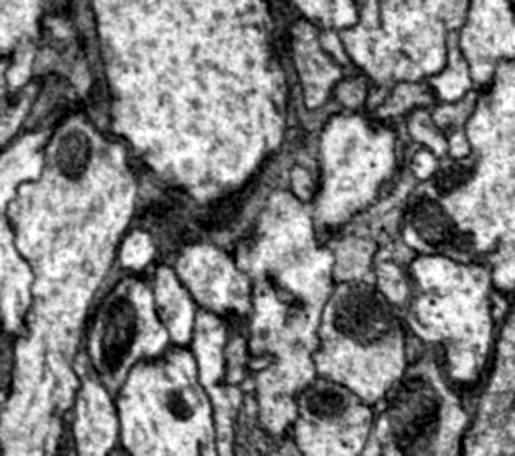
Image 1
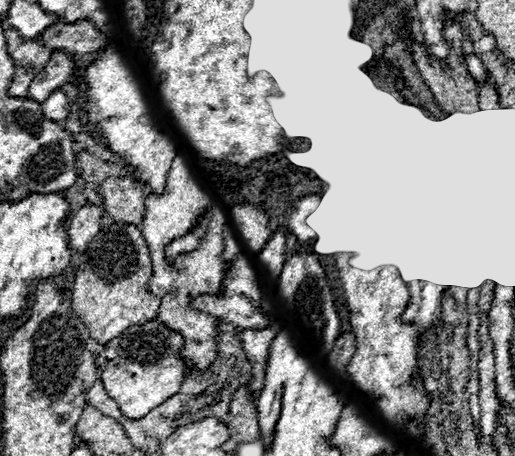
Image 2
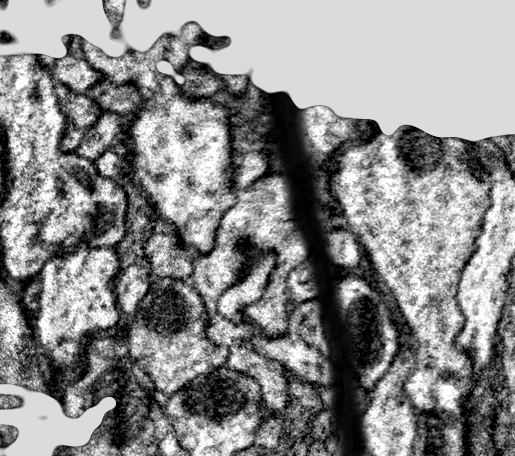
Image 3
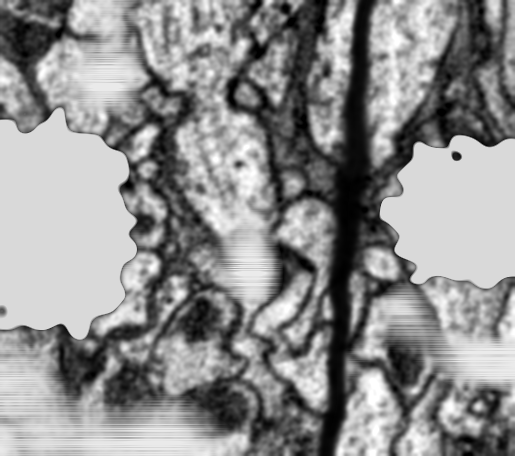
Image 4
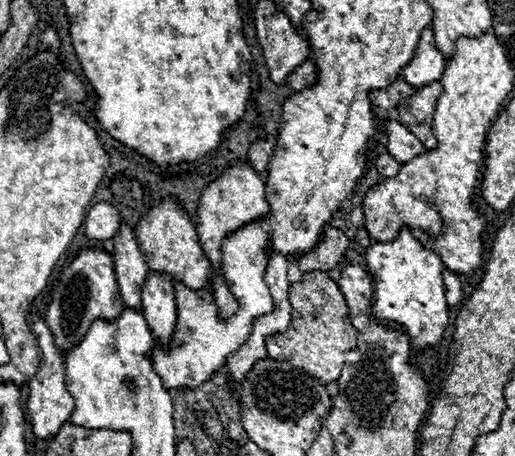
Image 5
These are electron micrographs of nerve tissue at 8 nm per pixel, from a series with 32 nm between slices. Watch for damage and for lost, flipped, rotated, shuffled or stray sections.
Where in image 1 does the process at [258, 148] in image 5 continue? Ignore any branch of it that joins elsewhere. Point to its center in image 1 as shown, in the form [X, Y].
[303, 186]

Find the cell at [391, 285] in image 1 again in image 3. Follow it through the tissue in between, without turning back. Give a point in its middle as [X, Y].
[134, 281]

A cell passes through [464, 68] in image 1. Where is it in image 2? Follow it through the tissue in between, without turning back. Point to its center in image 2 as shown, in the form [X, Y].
[24, 15]

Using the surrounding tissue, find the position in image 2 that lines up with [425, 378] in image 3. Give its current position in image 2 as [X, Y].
[364, 357]

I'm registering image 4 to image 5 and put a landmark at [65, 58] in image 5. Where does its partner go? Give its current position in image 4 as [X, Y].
[435, 103]

